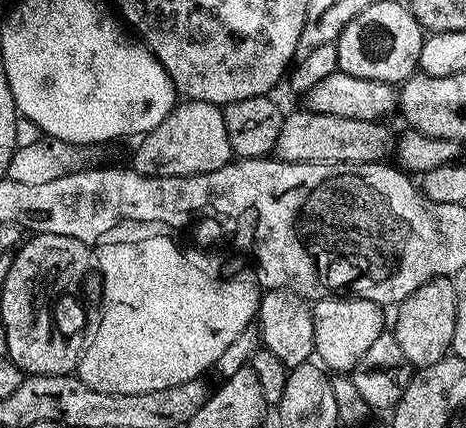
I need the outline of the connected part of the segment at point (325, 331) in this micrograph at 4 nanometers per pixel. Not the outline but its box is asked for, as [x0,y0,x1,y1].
[313,296,385,372]

